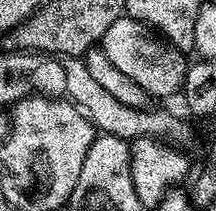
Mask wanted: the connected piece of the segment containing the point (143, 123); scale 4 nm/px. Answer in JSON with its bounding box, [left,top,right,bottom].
[60,56,184,142]

